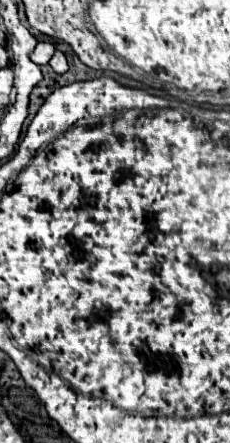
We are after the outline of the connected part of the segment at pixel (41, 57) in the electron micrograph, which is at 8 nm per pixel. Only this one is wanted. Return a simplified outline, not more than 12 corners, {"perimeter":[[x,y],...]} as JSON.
{"perimeter":[[40,41],[30,59],[46,65],[54,55],[54,45]]}

